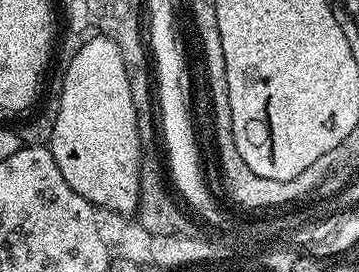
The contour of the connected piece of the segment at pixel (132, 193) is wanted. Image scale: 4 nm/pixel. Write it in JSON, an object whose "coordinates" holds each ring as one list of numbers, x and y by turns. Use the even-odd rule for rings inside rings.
{"coordinates":[[96,36,80,46,68,62,62,93,56,100,57,112,48,129,50,153,64,174,64,182,95,209,137,213,142,152,130,76,120,46,107,36]]}

